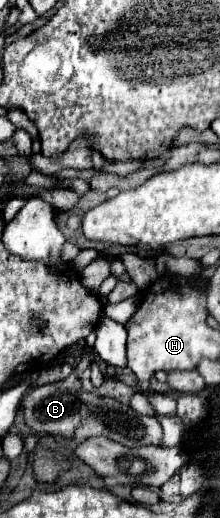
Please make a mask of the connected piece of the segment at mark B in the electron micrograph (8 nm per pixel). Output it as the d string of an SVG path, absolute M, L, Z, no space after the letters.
M72 374L66 380L30 388L22 398L22 412L28 428L36 434L56 434L76 438L78 442L90 436L106 436L124 446L148 446L162 440L162 426L156 416L142 416L114 398L88 392L82 388L78 376L72 378Z

